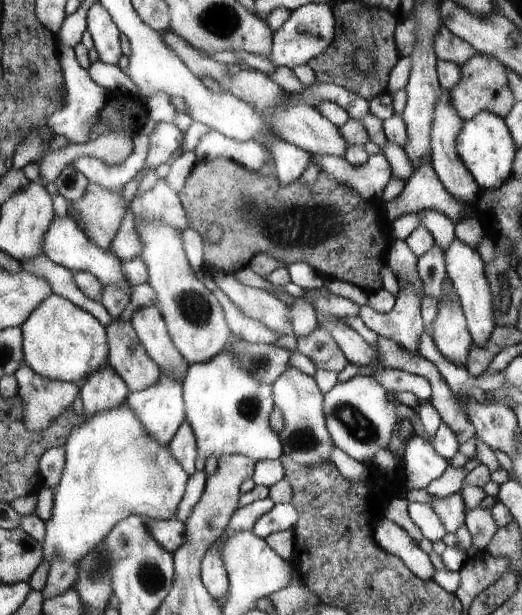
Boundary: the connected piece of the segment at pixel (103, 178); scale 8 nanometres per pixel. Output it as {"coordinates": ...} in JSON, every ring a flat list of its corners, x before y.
{"coordinates":[[143,130,137,132,133,140,133,152,120,165,108,165,92,157,79,158,73,165,88,177,90,183,101,184,112,191,124,188,144,167,150,148,150,138]]}

